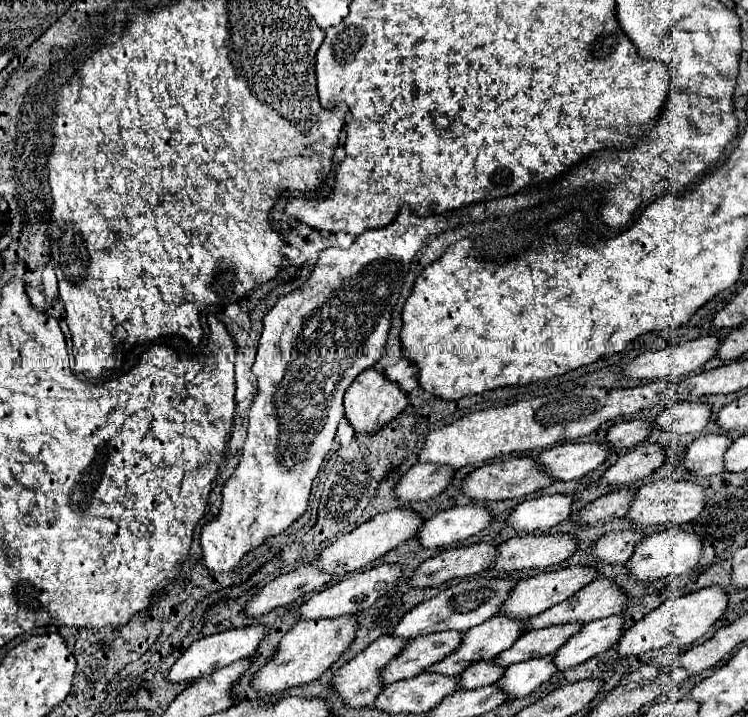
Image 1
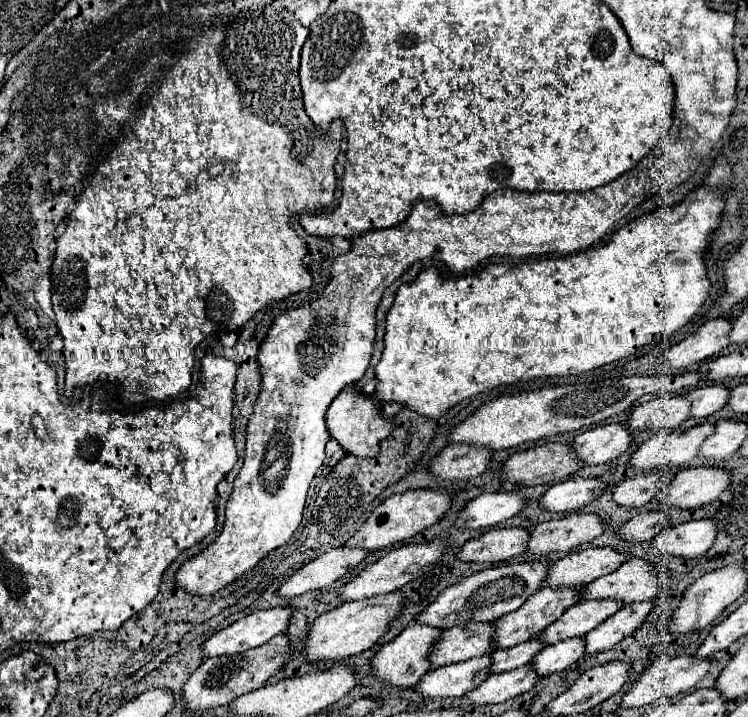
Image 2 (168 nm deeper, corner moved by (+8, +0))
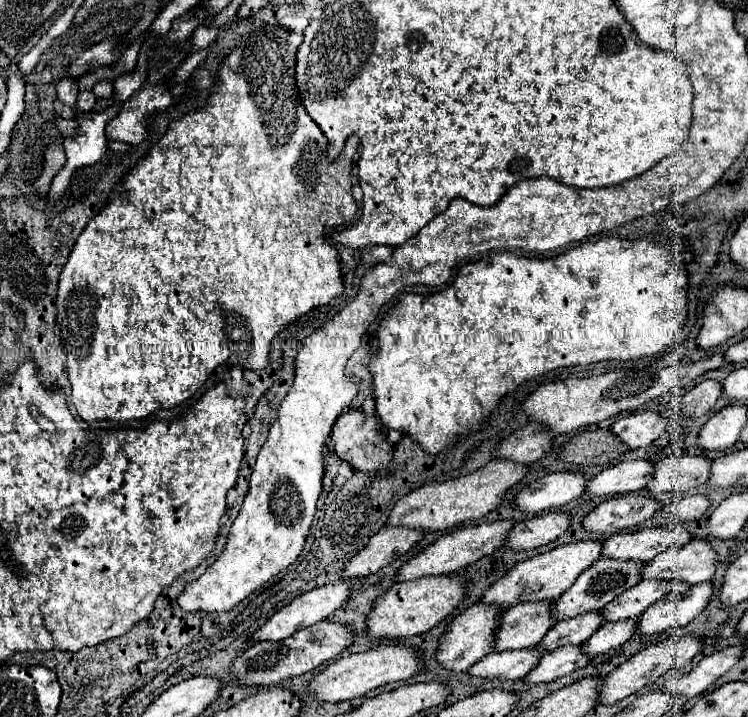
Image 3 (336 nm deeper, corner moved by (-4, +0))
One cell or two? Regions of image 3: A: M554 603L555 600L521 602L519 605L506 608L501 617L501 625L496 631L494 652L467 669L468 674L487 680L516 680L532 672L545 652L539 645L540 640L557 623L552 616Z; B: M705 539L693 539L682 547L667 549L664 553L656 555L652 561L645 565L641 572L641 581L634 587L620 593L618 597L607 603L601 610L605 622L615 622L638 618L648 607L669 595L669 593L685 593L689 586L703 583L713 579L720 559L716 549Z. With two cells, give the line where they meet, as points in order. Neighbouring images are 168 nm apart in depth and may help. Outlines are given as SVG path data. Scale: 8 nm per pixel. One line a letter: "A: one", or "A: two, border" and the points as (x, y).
A: two, border (538, 645), (534, 644), (523, 648), (508, 648), (506, 650), (494, 651)
B: two, border (641, 578), (678, 578), (689, 585)

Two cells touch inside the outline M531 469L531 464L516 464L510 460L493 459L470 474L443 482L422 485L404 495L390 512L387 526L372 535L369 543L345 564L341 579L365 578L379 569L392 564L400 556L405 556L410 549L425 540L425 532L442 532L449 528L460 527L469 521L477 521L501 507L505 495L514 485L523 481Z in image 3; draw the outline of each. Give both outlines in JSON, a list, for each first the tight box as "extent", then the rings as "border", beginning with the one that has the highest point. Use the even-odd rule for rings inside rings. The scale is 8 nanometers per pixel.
[{"extent":[387,458,531,533],"border":[[[494,458],[485,467],[470,474],[422,485],[397,501],[390,512],[387,526],[420,529],[428,533],[442,532],[452,527],[456,529],[465,522],[480,520],[501,507],[508,490],[523,481],[530,469],[531,464]]]},{"extent":[341,526,425,579],"border":[[[385,526],[345,564],[341,579],[365,578],[392,564],[425,540],[425,531],[402,526]]]}]

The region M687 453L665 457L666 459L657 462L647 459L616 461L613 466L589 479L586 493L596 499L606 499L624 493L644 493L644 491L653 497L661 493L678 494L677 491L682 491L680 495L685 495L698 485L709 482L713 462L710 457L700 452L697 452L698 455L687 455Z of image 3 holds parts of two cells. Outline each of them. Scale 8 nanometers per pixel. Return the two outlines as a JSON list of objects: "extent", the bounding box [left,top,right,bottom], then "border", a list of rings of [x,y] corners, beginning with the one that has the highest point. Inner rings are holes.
[{"extent":[645,452,712,497],"border":[[[697,452],[698,455],[687,453],[657,461],[655,473],[645,488],[646,493],[654,497],[661,493],[678,494],[677,491],[682,491],[680,495],[685,495],[698,485],[709,482],[712,459],[700,452]]]},{"extent":[586,459,656,499],"border":[[[647,459],[616,461],[588,481],[586,493],[596,499],[606,499],[624,493],[644,493],[656,462]]]}]

